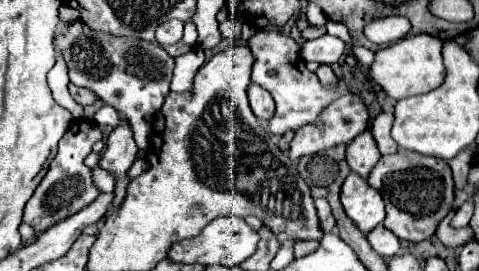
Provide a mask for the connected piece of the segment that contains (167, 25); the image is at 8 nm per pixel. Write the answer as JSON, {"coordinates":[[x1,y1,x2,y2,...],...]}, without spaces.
{"coordinates":[[173,19,160,24,155,32,157,42,161,46,168,46,177,43,183,35,184,23]]}

